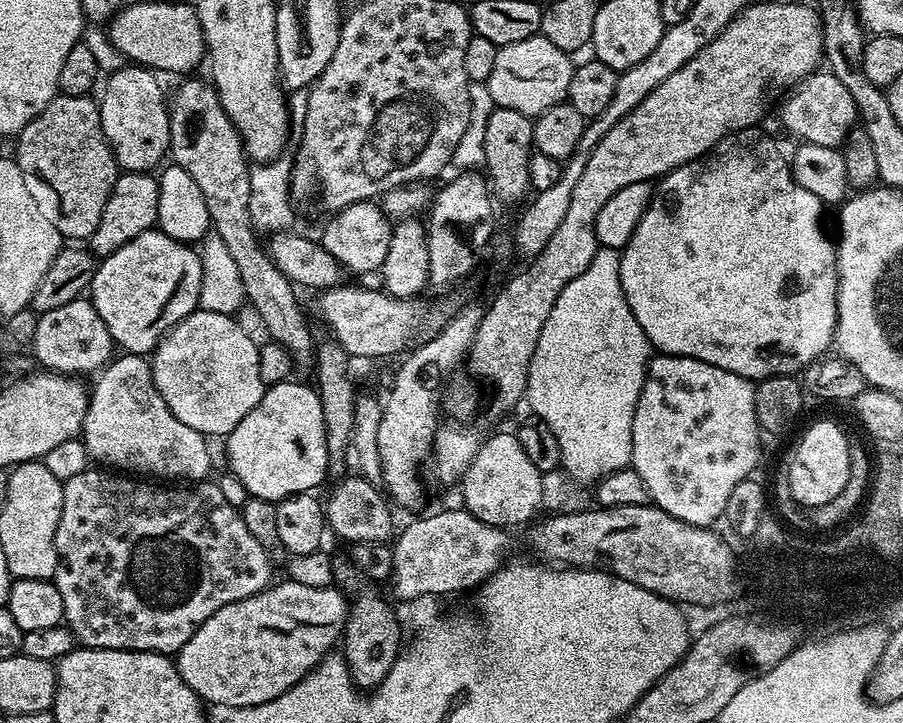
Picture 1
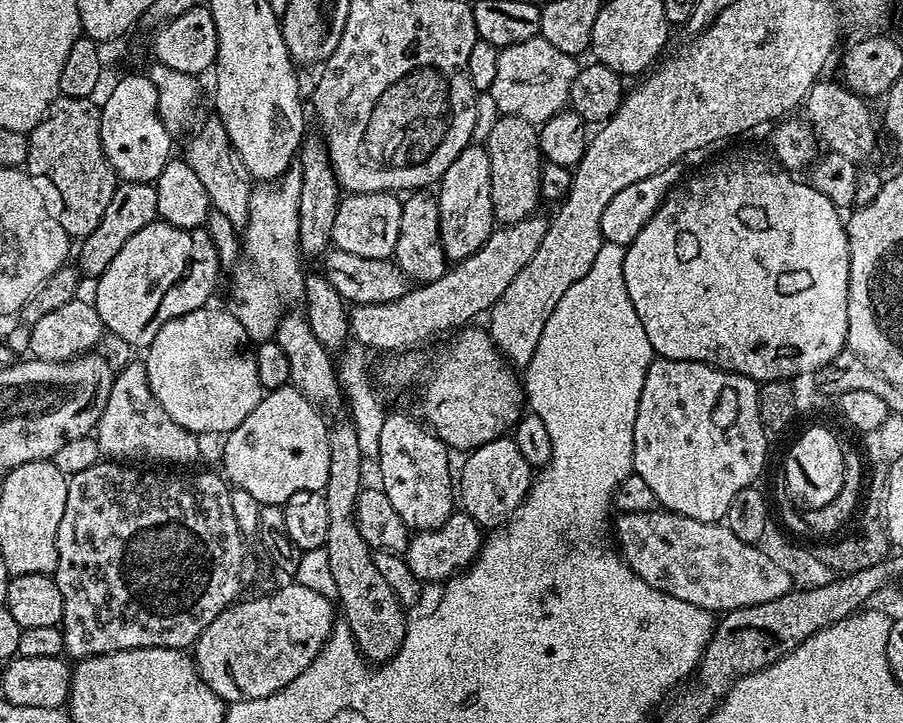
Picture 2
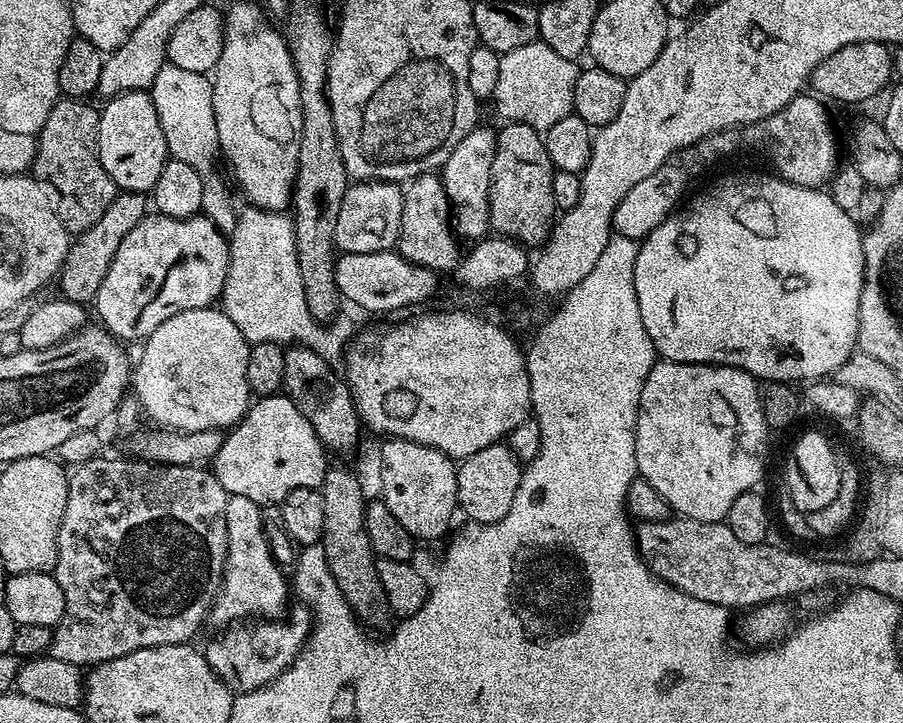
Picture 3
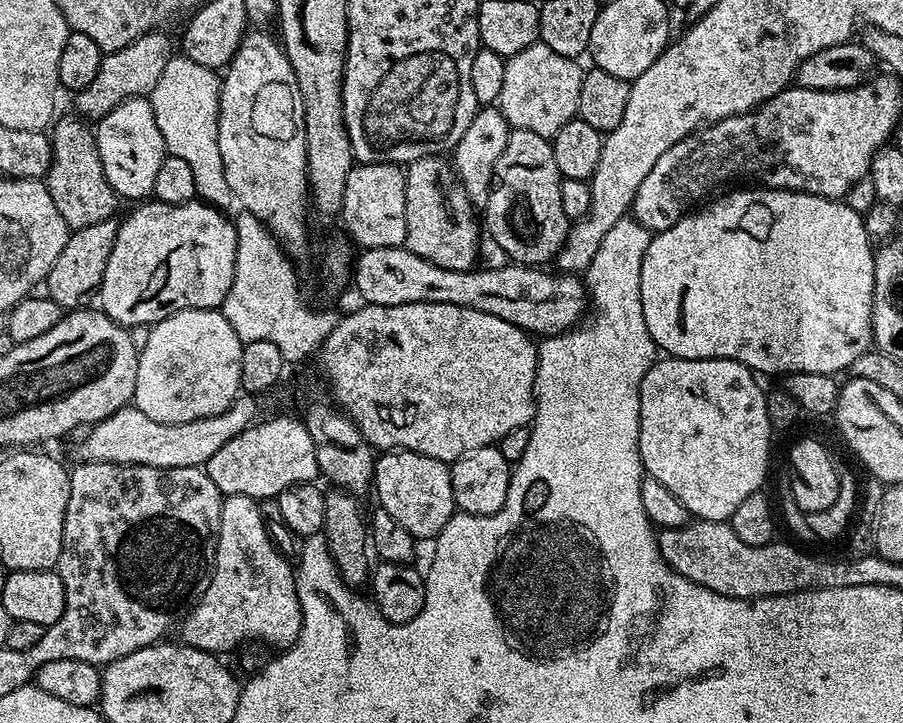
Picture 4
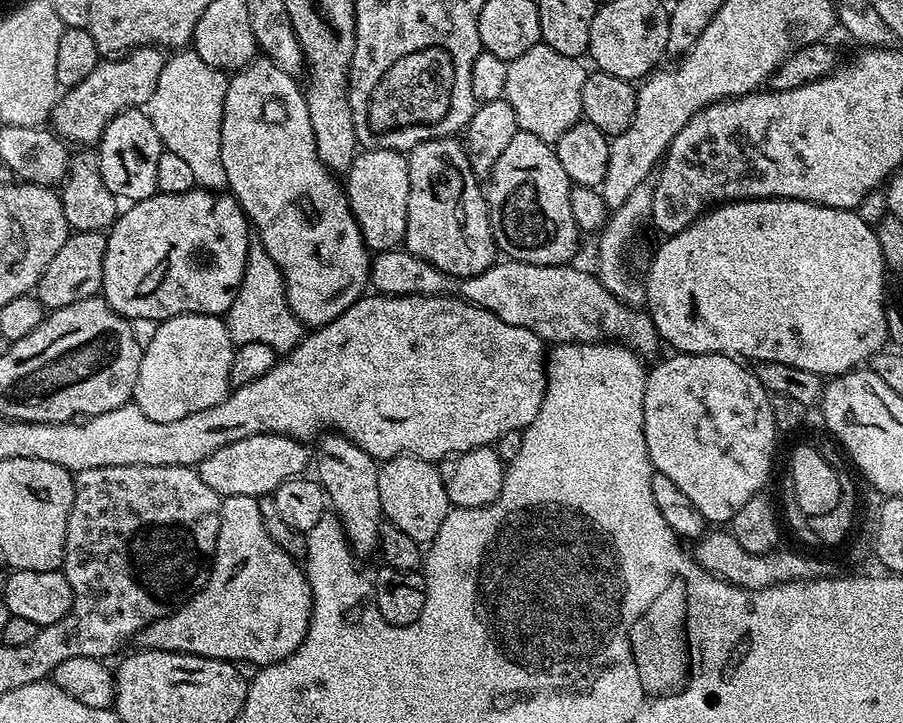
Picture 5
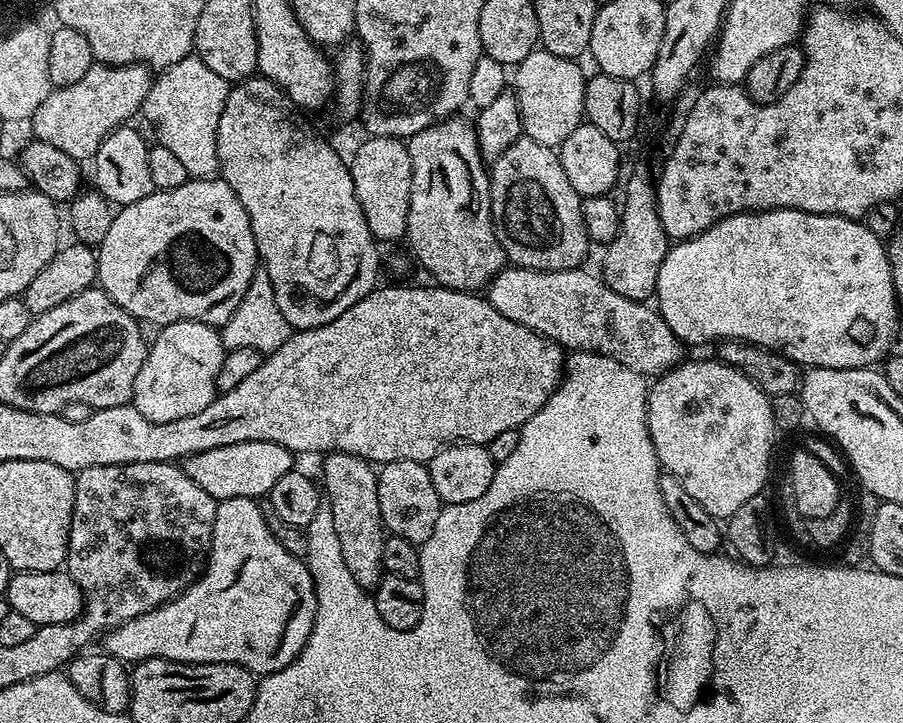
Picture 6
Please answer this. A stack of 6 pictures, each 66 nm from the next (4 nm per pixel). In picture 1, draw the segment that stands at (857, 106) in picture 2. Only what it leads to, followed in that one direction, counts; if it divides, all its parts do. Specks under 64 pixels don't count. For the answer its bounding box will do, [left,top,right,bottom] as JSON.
[780,70,859,148]

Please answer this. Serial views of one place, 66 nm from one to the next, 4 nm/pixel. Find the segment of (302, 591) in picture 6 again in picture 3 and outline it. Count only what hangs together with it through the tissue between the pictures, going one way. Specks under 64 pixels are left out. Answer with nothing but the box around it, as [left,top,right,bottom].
[210,496,289,630]

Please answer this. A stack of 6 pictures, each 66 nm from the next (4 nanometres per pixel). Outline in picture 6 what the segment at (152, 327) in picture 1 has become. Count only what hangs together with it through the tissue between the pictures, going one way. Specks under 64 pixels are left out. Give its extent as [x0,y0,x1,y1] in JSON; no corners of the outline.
[96,178,258,326]

